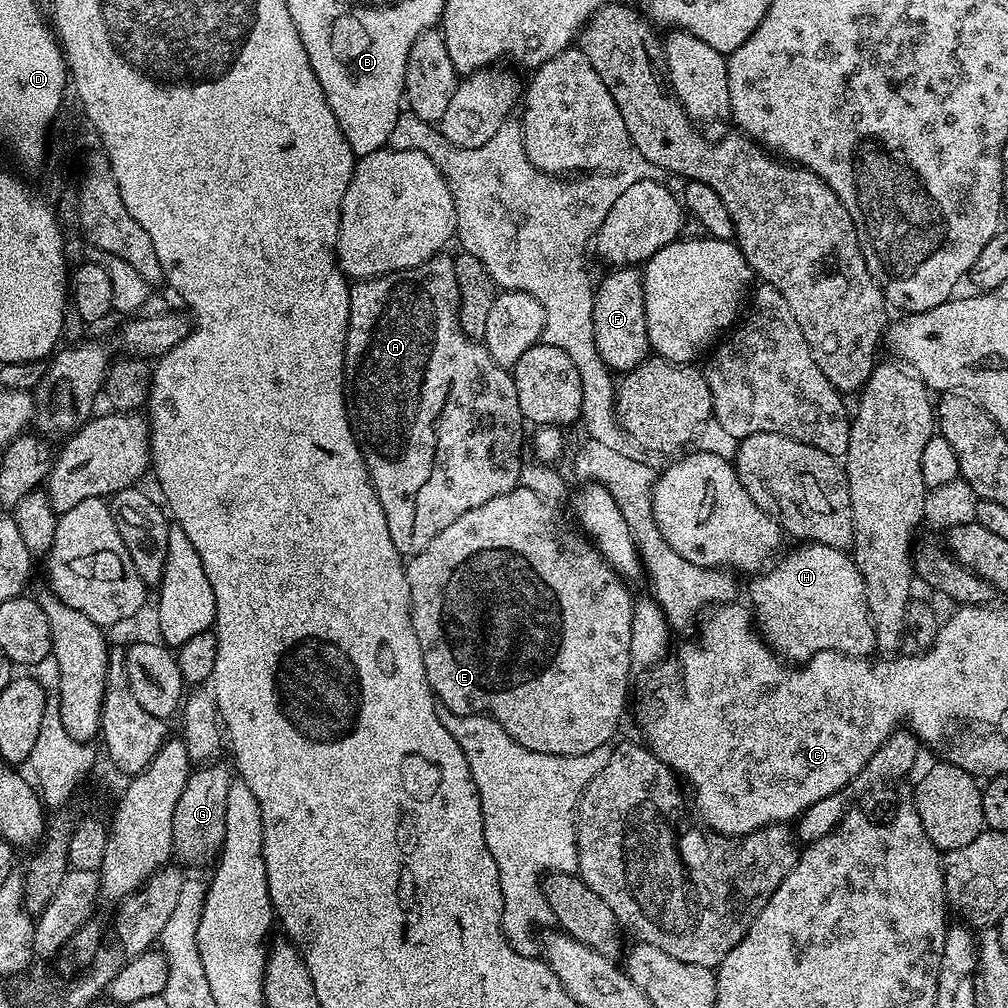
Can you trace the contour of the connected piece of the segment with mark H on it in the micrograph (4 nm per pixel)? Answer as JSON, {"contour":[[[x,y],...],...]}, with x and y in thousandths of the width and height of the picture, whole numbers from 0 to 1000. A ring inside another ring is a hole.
{"contour":[[[794,538],[789,542],[761,565],[747,570],[742,583],[741,598],[762,642],[782,657],[797,657],[813,647],[864,652],[869,643],[865,610],[861,607],[857,574],[844,551],[810,539]]]}

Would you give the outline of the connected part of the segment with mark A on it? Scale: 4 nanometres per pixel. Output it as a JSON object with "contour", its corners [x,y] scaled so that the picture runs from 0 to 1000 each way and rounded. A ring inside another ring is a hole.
{"contour":[[[447,253],[428,254],[422,262],[417,263],[415,272],[408,269],[384,270],[382,274],[371,274],[368,278],[352,279],[346,285],[345,291],[347,312],[345,334],[341,340],[341,384],[343,400],[347,406],[349,430],[357,440],[357,449],[361,452],[367,478],[375,490],[375,498],[379,498],[383,522],[387,522],[387,535],[391,537],[398,553],[408,554],[423,546],[423,542],[427,542],[427,538],[431,538],[431,534],[435,534],[435,530],[438,530],[438,526],[442,526],[446,518],[458,514],[462,506],[478,502],[478,498],[486,498],[486,494],[494,494],[494,490],[502,490],[517,479],[516,439],[520,437],[522,418],[514,403],[514,387],[510,387],[507,368],[494,363],[494,359],[486,355],[479,340],[465,335],[456,326],[456,289]]]}

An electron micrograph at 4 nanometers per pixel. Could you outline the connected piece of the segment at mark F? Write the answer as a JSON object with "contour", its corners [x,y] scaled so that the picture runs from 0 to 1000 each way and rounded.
{"contour":[[[631,264],[607,266],[590,283],[589,343],[597,359],[608,370],[627,369],[638,357],[644,356],[645,342],[641,327],[641,304],[639,303],[639,275]]]}

